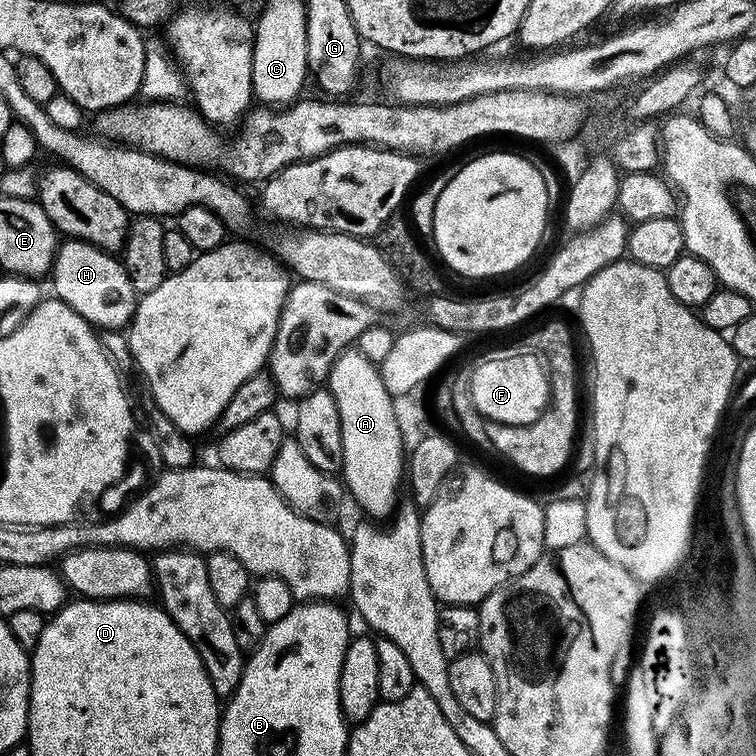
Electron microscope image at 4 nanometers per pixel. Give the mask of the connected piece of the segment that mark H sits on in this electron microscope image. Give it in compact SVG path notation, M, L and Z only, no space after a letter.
M65 239L56 249L50 281L55 299L66 302L83 320L97 329L124 330L136 313L138 293L126 274L123 263L115 255L103 252L83 240Z

